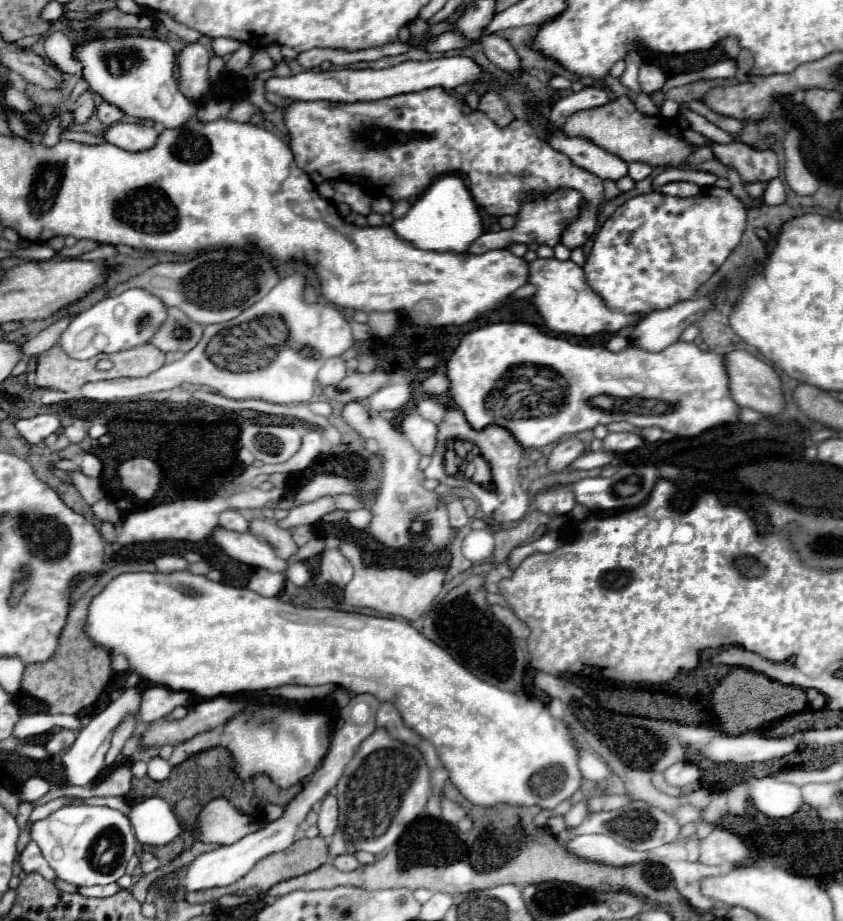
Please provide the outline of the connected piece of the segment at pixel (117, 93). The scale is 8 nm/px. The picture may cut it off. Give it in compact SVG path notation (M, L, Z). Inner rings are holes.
M127 36L127 38L99 38L89 44L77 46L75 56L83 62L83 76L89 82L89 88L99 94L109 104L121 108L127 116L137 120L153 120L163 124L165 128L185 126L195 112L197 106L185 98L175 82L175 52L169 42L157 38L143 36ZM155 98L163 98L155 104Z

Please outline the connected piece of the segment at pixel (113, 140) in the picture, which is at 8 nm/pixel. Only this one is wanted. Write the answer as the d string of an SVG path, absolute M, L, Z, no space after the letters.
M115 124L107 128L105 138L109 144L115 144L127 152L141 152L141 150L151 150L157 144L159 130L153 126L143 126L143 124Z

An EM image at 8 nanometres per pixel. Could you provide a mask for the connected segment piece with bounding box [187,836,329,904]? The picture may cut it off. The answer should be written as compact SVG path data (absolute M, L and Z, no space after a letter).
M317 836L317 838L299 838L293 842L293 846L289 846L287 850L283 852L277 852L277 854L271 854L263 860L259 860L251 870L249 874L245 874L241 880L237 880L233 886L225 886L225 888L213 888L213 890L201 890L201 892L191 892L187 894L187 900L189 904L207 904L207 902L215 902L219 900L221 896L225 894L243 894L247 890L253 890L257 886L259 892L267 892L271 886L275 886L277 882L283 882L283 880L289 880L289 878L297 878L301 874L309 874L313 870L317 870L319 866L327 864L329 862L329 852L327 852L327 842L325 838Z

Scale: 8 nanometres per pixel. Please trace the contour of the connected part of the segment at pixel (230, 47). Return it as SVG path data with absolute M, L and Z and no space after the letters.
M215 38L213 40L213 50L217 56L225 56L225 54L231 54L235 50L239 50L243 46L241 40L235 40L235 38Z

